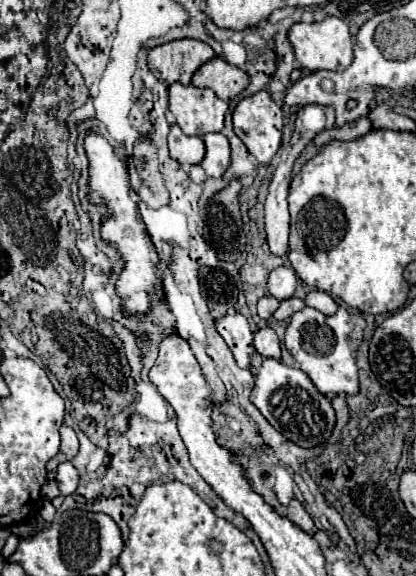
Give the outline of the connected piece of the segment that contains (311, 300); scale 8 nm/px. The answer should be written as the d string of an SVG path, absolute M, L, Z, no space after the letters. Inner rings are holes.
M310 291L304 301L306 301L308 307L318 309L318 311L324 313L324 315L332 315L332 313L336 313L336 309L338 309L336 301L334 301L328 293L324 293L324 291Z

